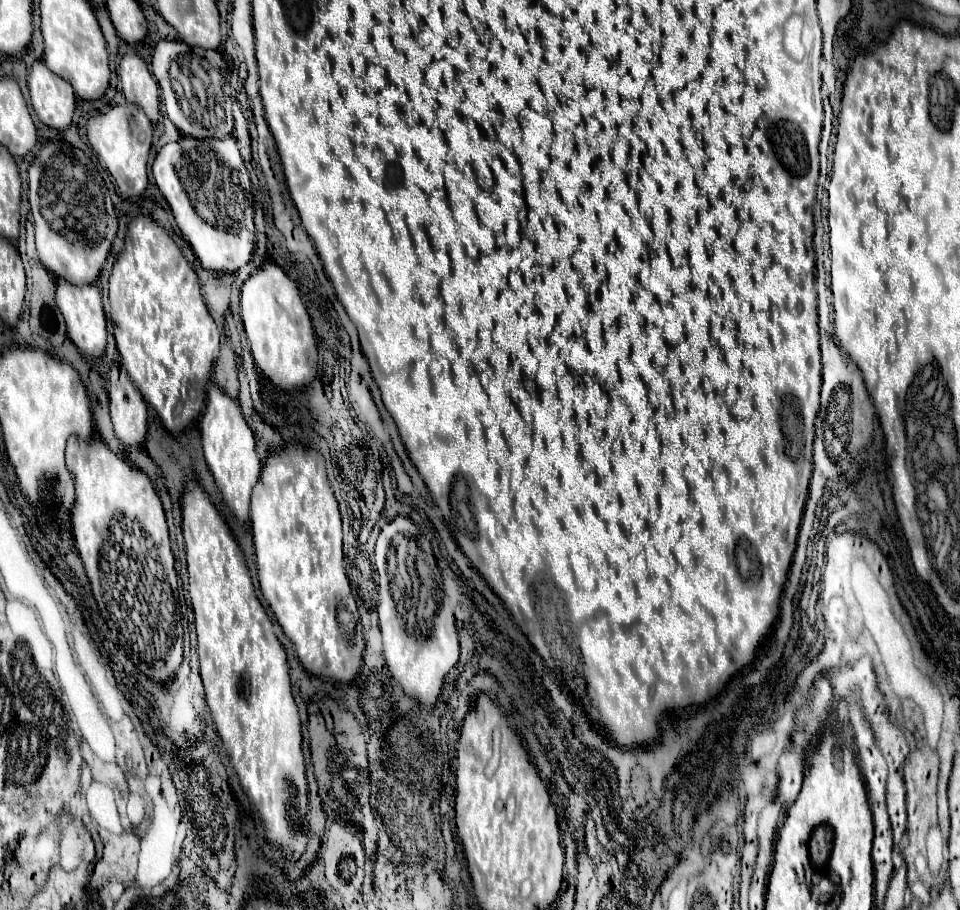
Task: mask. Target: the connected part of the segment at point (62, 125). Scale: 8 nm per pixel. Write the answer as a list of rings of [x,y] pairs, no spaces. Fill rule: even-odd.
[[[37,60],[27,76],[31,106],[39,120],[55,130],[65,130],[75,110],[75,92],[67,80],[53,74],[43,60]]]

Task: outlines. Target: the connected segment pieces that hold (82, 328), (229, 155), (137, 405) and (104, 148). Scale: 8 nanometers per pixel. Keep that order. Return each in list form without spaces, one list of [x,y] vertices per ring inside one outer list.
[[[57,278],[57,290],[55,290],[55,304],[59,312],[65,318],[67,324],[67,334],[69,340],[81,350],[83,356],[87,358],[97,358],[105,352],[105,342],[107,342],[107,330],[105,330],[105,312],[103,312],[103,300],[101,300],[101,290],[93,284],[85,286],[75,286],[67,280]]]
[[[183,136],[177,142],[169,142],[159,150],[153,162],[153,176],[173,210],[177,226],[181,228],[185,240],[193,246],[193,252],[197,254],[197,258],[205,268],[215,272],[235,272],[249,262],[255,248],[255,224],[253,224],[255,200],[251,192],[249,172],[243,164],[243,158],[239,154],[233,136],[227,136],[223,140]]]
[[[113,364],[109,372],[109,404],[117,438],[125,446],[141,446],[147,432],[147,404],[119,364]]]
[[[135,104],[113,106],[109,112],[91,116],[85,128],[91,148],[115,178],[121,194],[141,196],[147,188],[147,156],[149,156],[151,134],[153,134],[151,120],[147,118],[147,114]]]

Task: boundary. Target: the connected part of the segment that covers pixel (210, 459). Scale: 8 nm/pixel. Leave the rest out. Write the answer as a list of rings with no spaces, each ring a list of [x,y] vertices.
[[[213,382],[207,384],[207,406],[201,418],[201,444],[203,444],[207,466],[215,476],[215,482],[223,494],[225,504],[233,510],[233,514],[241,522],[247,522],[249,520],[249,498],[261,474],[261,460],[257,456],[255,436],[251,428],[247,426],[239,404],[227,394],[223,394],[223,390]]]

